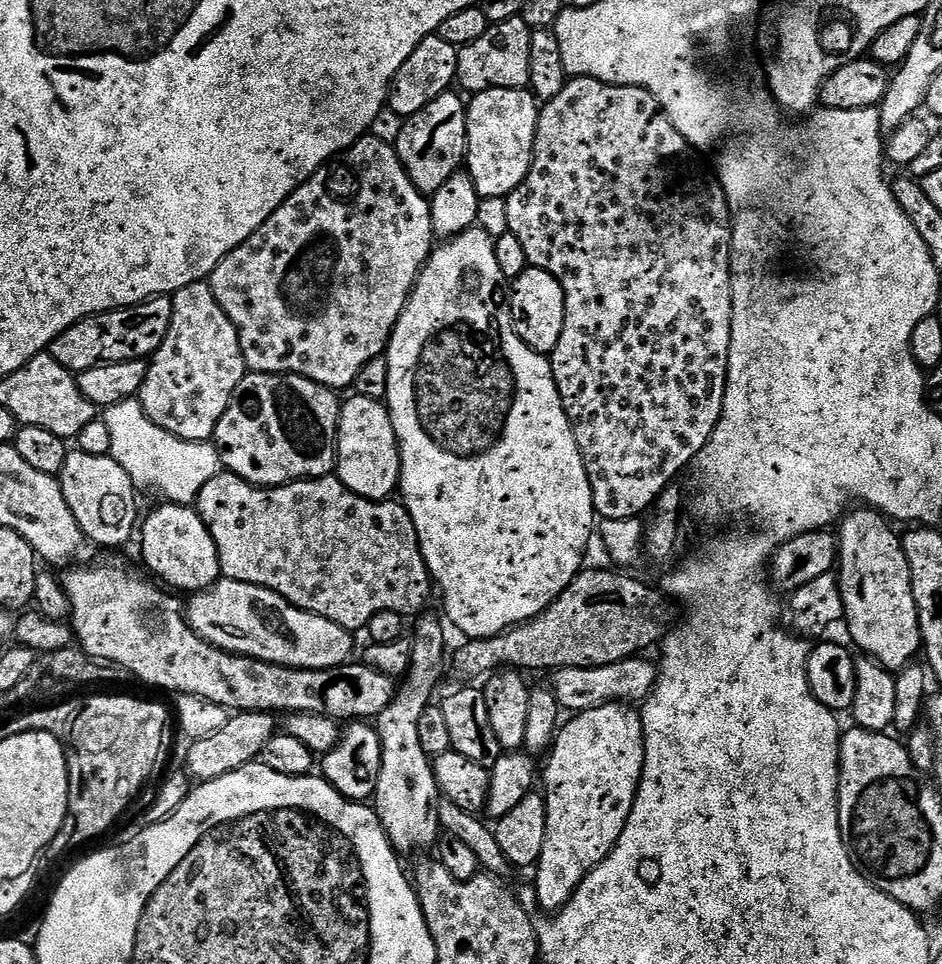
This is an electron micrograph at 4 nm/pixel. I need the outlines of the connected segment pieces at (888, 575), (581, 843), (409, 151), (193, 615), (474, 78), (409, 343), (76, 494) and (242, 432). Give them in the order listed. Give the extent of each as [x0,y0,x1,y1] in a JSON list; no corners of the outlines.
[[838,506,922,670],[534,702,644,914],[394,92,468,194],[186,578,353,668],[456,15,533,94],[386,226,598,640],[60,451,138,548],[214,371,342,488]]

